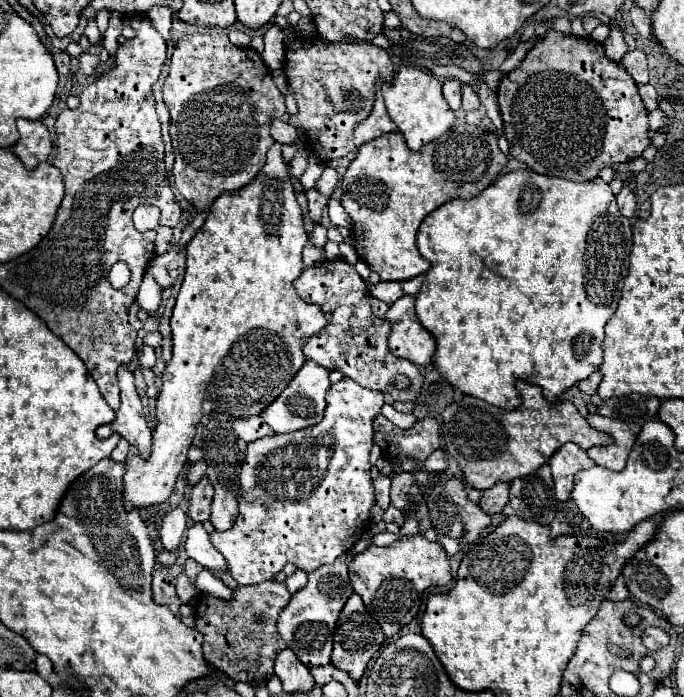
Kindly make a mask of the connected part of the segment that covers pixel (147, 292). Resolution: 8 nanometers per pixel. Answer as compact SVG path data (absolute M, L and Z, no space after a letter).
M146 264L144 270L144 278L136 296L136 304L148 312L150 318L158 318L158 308L160 308L160 286L156 284L156 280L150 274L150 264Z

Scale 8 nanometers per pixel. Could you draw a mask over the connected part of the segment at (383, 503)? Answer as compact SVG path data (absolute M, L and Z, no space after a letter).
M378 476L374 480L374 488L376 488L376 504L386 510L390 504L390 478L388 476Z

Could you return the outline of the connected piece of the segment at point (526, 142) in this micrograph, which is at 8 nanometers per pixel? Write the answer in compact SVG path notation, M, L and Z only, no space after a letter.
M548 32L520 66L500 80L498 106L512 156L544 176L594 180L606 166L640 158L652 142L636 82L592 38Z

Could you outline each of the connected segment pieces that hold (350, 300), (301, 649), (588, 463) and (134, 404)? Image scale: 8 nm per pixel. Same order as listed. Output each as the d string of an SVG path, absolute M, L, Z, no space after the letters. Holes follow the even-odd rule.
M324 260L320 266L306 268L294 280L294 288L302 300L310 304L318 304L328 320L328 324L306 342L304 346L306 358L318 362L320 366L328 370L340 370L344 376L358 380L366 388L388 392L398 402L408 402L408 400L414 402L418 398L422 388L422 374L412 362L406 362L390 354L390 348L388 348L390 324L372 314L370 292L352 264L344 260L334 260L334 262ZM396 374L404 374L410 378L412 382L410 390L400 392L394 388Z
M342 554L334 564L320 566L314 572L308 574L308 584L292 594L288 606L278 616L276 628L288 648L304 662L304 666L326 666L330 662L332 654L332 640L334 640L334 628L338 614L346 600L350 598L352 584L348 578L348 562L352 560L352 554Z
M568 442L564 444L552 458L550 458L552 478L554 478L554 492L560 502L570 500L570 492L574 488L574 474L578 470L592 468L594 462L588 458L588 454L578 448L576 444Z
M128 366L118 368L118 382L120 382L120 410L116 412L116 420L112 424L100 426L96 430L98 438L108 438L112 434L118 434L130 442L130 446L136 446L140 450L142 458L148 458L150 446L152 446L152 430L146 424L146 418L142 414L142 402L134 386L134 374L128 370Z

